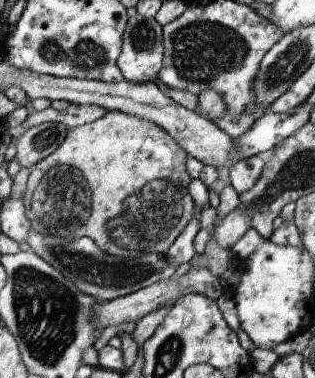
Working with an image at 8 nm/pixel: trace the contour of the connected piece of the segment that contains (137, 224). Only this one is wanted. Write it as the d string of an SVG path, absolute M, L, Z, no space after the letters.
M109 111L92 123L69 130L64 143L52 155L31 168L26 193L21 200L26 207L26 216L30 220L31 227L36 228L36 231L40 233L62 237L62 239L80 239L82 235L88 236L94 241L94 245L98 245L102 251L121 258L135 258L144 254L164 255L167 249L182 235L184 228L192 219L192 215L196 213L196 205L194 205L190 189L188 189L190 181L196 179L192 178L192 173L188 172L189 157L187 150L160 125L156 125L148 119L140 119L140 117L122 113L122 111Z

